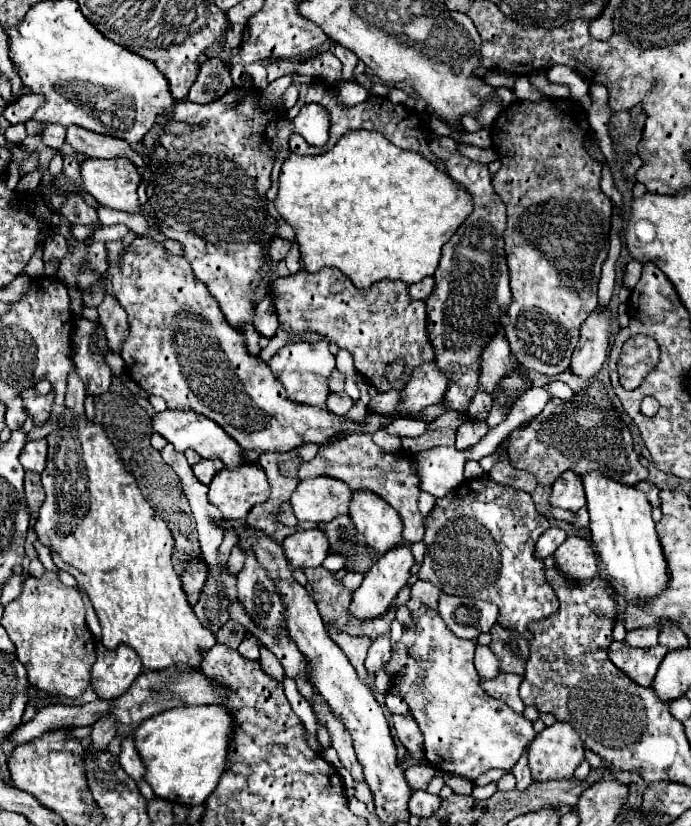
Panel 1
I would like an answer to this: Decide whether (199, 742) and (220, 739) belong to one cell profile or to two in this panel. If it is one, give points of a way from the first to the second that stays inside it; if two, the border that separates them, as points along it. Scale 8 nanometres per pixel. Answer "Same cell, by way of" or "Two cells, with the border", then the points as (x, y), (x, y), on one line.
Same cell, by way of (210, 743)

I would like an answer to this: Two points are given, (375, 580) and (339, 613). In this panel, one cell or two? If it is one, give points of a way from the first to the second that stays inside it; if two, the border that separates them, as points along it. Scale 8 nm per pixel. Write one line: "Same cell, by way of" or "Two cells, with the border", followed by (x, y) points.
Two cells, with the border (353, 592), (352, 602), (350, 605), (351, 614), (354, 615), (354, 617), (357, 617), (358, 619), (377, 617)

